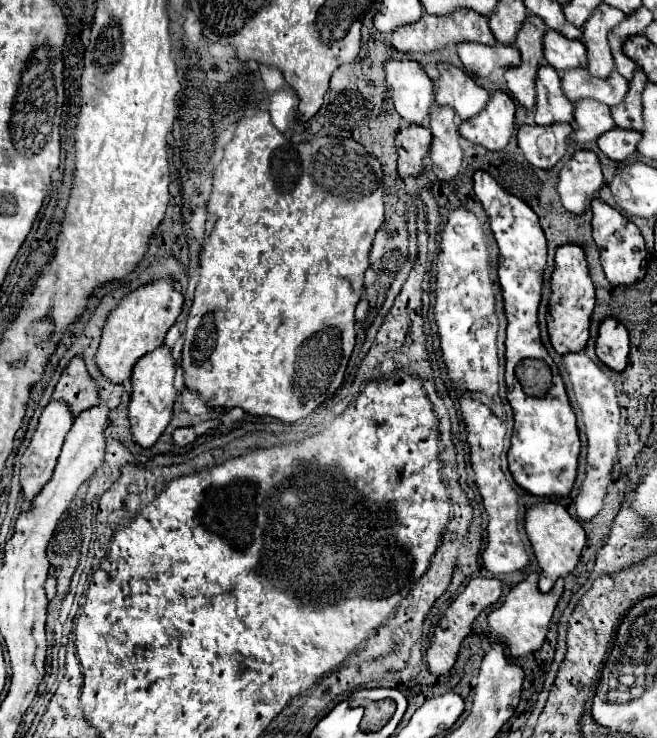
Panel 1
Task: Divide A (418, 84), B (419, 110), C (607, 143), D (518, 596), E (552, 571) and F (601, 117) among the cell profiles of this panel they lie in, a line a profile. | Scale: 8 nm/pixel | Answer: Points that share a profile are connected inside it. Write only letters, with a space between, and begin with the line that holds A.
A B
C
D
E
F

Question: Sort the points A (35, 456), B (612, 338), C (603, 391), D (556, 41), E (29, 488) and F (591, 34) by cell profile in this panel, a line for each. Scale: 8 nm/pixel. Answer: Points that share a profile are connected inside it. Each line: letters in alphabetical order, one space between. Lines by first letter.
A E
B
C
D
F

